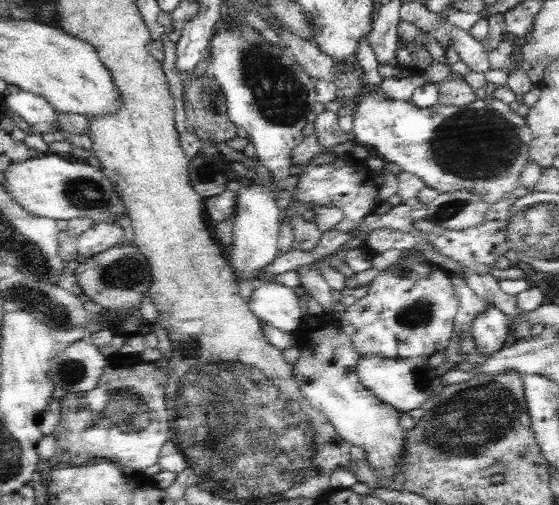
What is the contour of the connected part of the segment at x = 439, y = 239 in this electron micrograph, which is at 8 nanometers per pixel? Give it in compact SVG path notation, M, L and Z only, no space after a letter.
M520 186L511 194L503 197L499 202L490 204L481 225L475 225L467 229L448 229L446 231L432 221L419 219L419 217L417 217L419 207L413 207L415 228L419 229L419 231L427 237L429 244L433 244L433 248L437 248L437 251L445 255L445 257L451 257L451 259L471 269L474 275L476 275L476 273L487 273L489 265L495 263L497 257L499 257L499 255L505 255L505 251L507 251L507 245L505 245L505 239L507 239L505 229L507 229L507 223L509 223L509 217L511 216L510 209L515 205L516 201L519 201L519 198L525 198L527 193L529 193L529 190L524 186Z

